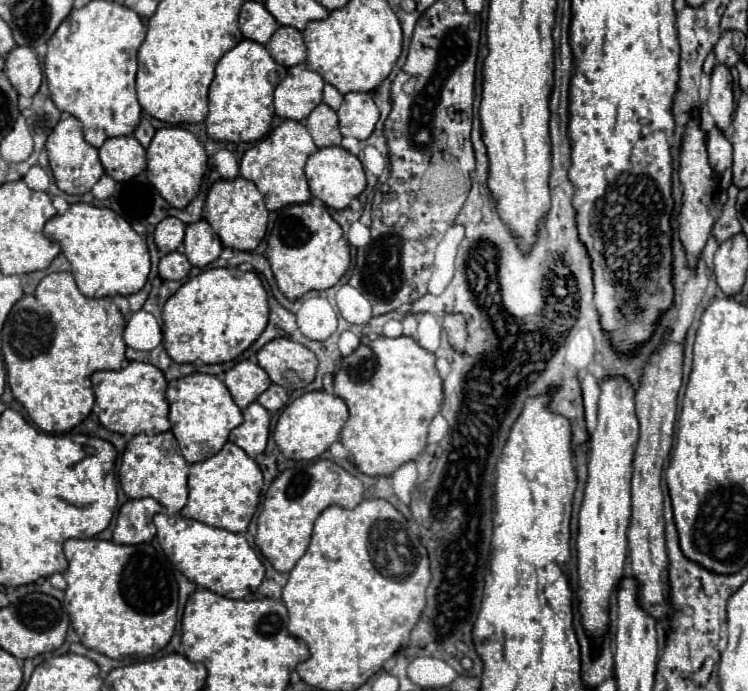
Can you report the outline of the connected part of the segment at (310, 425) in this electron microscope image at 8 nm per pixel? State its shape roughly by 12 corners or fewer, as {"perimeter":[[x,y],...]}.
{"perimeter":[[324,390],[290,402],[274,428],[278,450],[312,461],[348,420]]}

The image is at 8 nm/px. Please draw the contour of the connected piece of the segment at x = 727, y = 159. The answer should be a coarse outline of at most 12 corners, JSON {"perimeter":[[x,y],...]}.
{"perimeter":[[718,128],[708,136],[716,178],[732,166],[732,144]]}

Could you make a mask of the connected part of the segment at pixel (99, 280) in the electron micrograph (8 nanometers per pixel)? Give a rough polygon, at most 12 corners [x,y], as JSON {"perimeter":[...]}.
{"perimeter":[[72,204],[46,222],[84,296],[128,296],[146,242],[110,208]]}

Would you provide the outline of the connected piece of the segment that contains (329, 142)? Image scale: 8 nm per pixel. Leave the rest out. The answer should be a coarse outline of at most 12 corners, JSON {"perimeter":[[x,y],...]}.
{"perimeter":[[318,104],[306,118],[306,128],[318,148],[342,140],[338,116]]}

